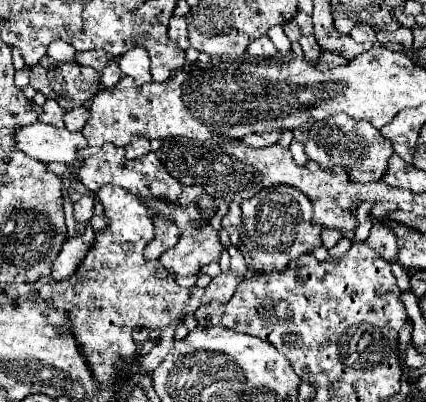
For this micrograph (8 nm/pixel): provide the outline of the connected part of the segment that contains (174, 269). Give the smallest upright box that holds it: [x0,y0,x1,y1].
[141,199,223,277]

